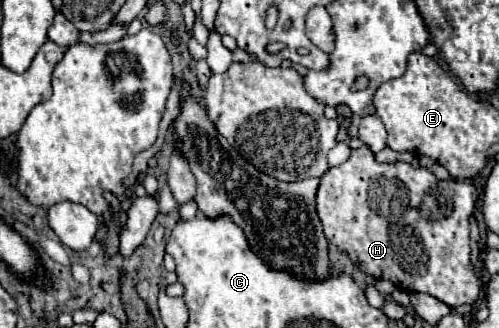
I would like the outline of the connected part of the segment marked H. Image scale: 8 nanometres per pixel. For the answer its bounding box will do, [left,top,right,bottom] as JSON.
[316,145,482,309]

